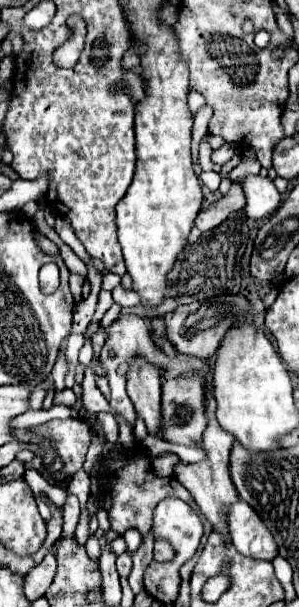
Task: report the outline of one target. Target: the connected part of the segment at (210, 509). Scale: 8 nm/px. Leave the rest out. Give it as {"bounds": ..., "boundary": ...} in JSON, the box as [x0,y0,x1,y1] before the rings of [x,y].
{"bounds":[175,387,239,545],"boundary":[[[207,387],[207,415],[209,415],[209,425],[205,429],[203,435],[203,449],[207,451],[207,461],[201,463],[193,463],[193,465],[185,465],[185,463],[177,463],[175,465],[175,477],[179,479],[179,483],[183,487],[187,487],[187,491],[191,493],[191,497],[195,499],[199,511],[207,517],[207,521],[211,523],[213,531],[217,531],[223,541],[229,545],[231,537],[229,537],[229,529],[227,529],[227,519],[225,519],[225,507],[233,505],[235,501],[239,501],[239,493],[231,481],[231,471],[229,471],[229,457],[231,457],[231,447],[233,447],[233,437],[225,435],[225,431],[221,429],[221,425],[215,419],[215,397],[211,387]]]}

